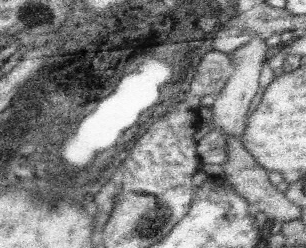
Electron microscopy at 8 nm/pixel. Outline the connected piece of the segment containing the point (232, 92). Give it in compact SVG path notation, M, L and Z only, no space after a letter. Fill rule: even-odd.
M254 37L228 54L233 71L209 108L212 112L212 124L232 137L240 139L243 129L246 127L248 119L246 110L258 91L258 74L262 69L262 64L267 62L266 51L268 48L264 39Z

